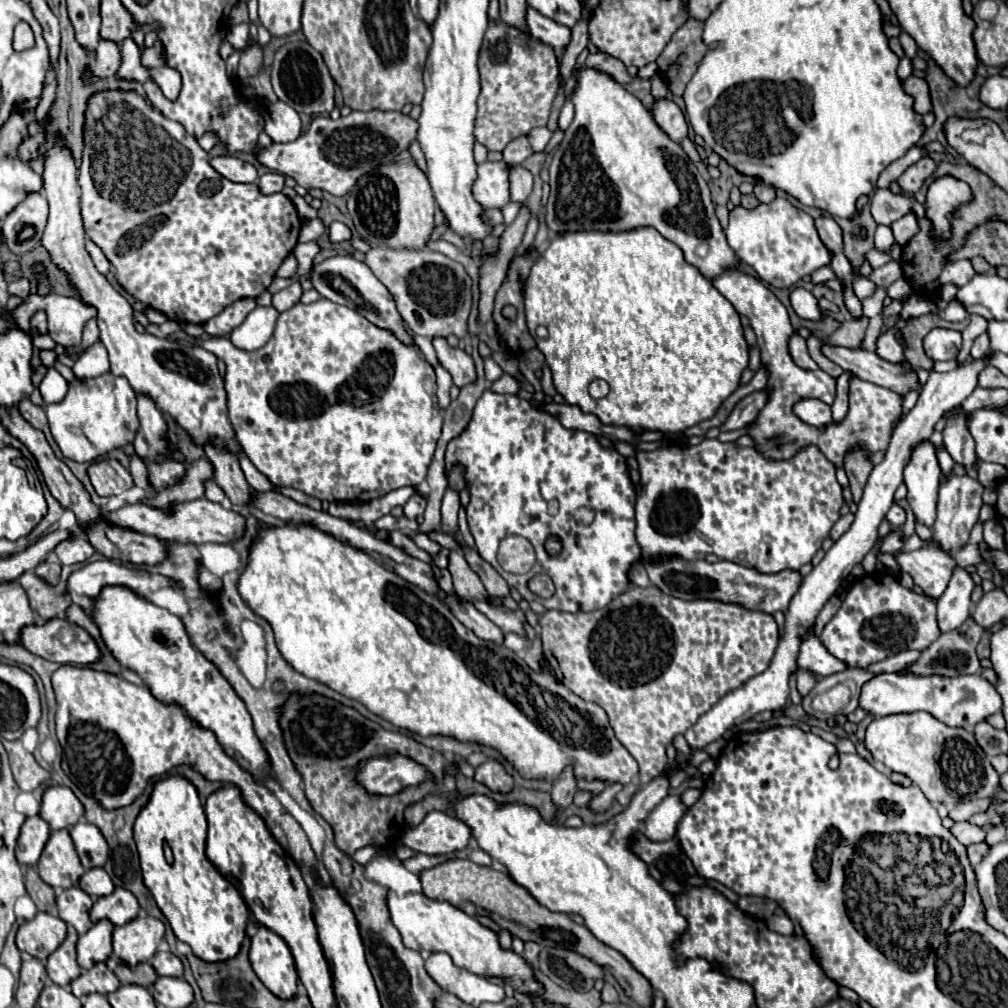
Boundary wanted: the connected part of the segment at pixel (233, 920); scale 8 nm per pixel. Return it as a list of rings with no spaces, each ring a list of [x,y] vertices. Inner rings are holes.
[[[170,776],[170,780],[162,780],[154,784],[148,804],[140,810],[134,822],[134,840],[136,840],[136,848],[140,856],[144,884],[152,892],[162,914],[168,918],[176,938],[186,942],[198,958],[206,962],[218,962],[218,960],[226,960],[238,954],[240,944],[244,940],[244,928],[246,928],[250,912],[244,898],[238,894],[238,890],[226,878],[222,878],[220,872],[206,860],[206,854],[204,854],[206,828],[208,828],[206,814],[204,814],[196,786],[184,776]],[[168,784],[170,784],[170,796],[160,796],[168,788]],[[164,840],[172,848],[172,858],[174,858],[172,864],[168,864],[164,858],[164,850],[162,850]]]

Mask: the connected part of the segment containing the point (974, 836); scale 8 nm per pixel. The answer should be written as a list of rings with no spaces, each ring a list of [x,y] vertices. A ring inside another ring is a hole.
[[[958,822],[958,824],[954,824],[954,826],[950,828],[950,832],[952,832],[964,846],[974,844],[974,842],[984,842],[984,838],[986,838],[986,832],[984,832],[980,826],[972,826],[972,824],[968,824],[968,822]]]

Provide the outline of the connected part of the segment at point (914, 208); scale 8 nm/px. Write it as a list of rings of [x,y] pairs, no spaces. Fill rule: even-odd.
[[[876,188],[870,204],[872,204],[872,216],[874,216],[876,224],[886,224],[886,226],[890,226],[892,222],[900,220],[902,216],[906,216],[910,212],[924,214],[924,208],[916,202],[914,196],[892,194],[890,190],[882,190],[882,188]]]

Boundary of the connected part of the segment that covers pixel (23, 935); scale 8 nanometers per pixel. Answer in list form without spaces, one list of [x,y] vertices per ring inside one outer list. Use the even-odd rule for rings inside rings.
[[[38,912],[34,920],[24,922],[18,930],[16,944],[20,950],[30,956],[46,962],[46,958],[64,942],[66,938],[66,922],[58,916],[50,916],[46,912]]]

